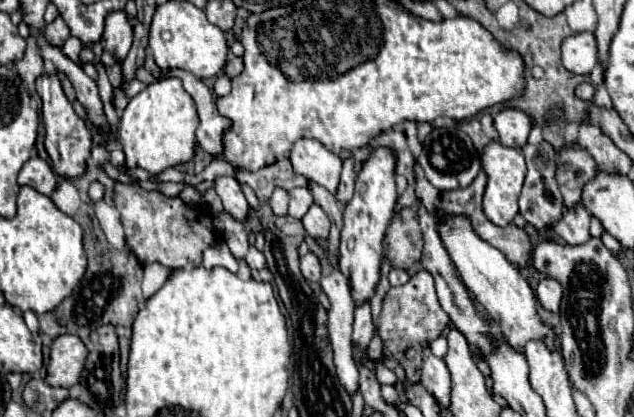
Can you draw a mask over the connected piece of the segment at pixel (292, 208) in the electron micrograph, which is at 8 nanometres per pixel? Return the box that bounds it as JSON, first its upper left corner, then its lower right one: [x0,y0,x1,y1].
[288,187,314,219]

